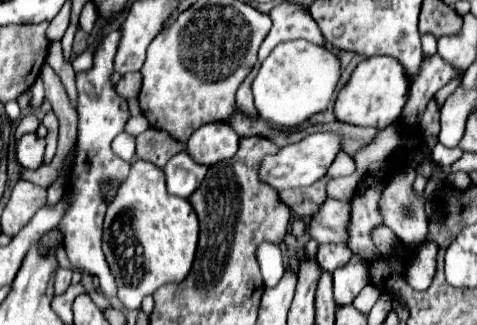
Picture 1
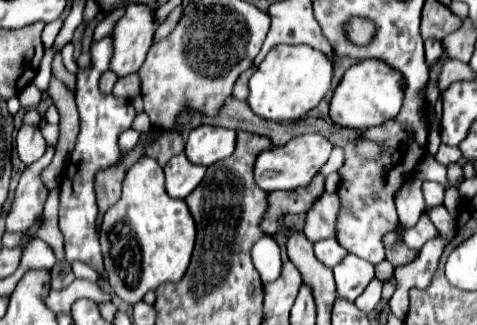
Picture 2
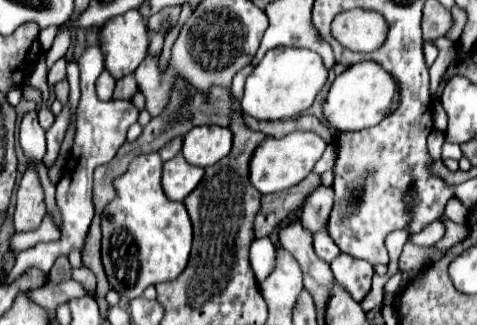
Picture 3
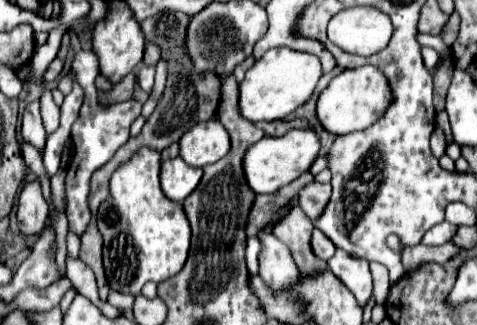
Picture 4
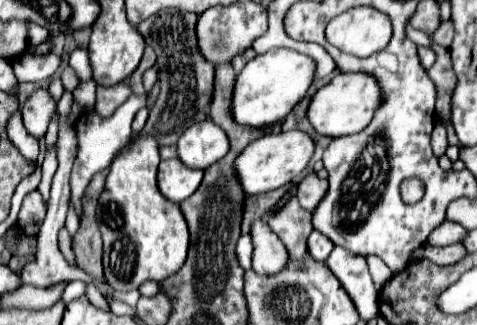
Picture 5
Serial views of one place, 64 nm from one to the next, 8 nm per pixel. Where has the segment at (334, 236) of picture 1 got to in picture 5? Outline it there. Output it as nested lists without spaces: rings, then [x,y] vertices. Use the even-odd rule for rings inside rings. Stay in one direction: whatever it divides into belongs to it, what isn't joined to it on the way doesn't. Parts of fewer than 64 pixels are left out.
[[[310,172],[308,176],[304,176],[298,184],[298,202],[302,208],[306,210],[314,210],[318,206],[318,202],[324,198],[324,192],[328,190],[328,180],[318,178],[316,172]]]

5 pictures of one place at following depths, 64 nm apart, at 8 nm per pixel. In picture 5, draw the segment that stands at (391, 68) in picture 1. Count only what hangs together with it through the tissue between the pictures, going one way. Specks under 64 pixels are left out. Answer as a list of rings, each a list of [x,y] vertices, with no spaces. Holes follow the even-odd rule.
[[[364,72],[336,74],[326,86],[322,86],[312,96],[312,102],[308,106],[308,120],[314,126],[316,134],[328,138],[340,138],[364,130],[370,124],[378,104],[380,104],[380,86],[374,76]]]

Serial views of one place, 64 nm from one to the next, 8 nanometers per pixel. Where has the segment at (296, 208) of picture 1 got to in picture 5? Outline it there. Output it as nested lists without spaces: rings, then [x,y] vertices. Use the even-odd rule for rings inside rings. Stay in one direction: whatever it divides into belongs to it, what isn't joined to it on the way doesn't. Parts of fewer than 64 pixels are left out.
[[[290,186],[266,192],[266,194],[256,194],[256,196],[246,196],[244,198],[244,218],[242,218],[242,234],[250,232],[250,224],[258,218],[264,218],[274,210],[274,206],[280,202],[280,198],[290,190]]]

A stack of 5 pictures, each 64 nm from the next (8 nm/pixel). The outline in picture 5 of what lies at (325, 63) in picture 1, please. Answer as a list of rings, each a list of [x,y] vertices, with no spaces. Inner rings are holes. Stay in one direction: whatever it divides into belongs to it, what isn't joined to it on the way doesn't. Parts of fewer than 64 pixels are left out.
[[[278,48],[256,56],[236,76],[236,84],[232,90],[232,118],[236,120],[236,124],[250,128],[262,128],[266,124],[280,122],[288,116],[294,104],[304,98],[312,80],[314,62],[300,52]]]

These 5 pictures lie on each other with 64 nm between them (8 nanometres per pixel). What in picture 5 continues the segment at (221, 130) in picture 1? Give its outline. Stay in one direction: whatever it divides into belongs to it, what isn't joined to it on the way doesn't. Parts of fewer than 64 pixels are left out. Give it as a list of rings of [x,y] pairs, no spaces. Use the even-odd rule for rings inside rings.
[[[212,120],[192,124],[178,140],[178,158],[188,168],[206,170],[228,152],[226,132]]]

